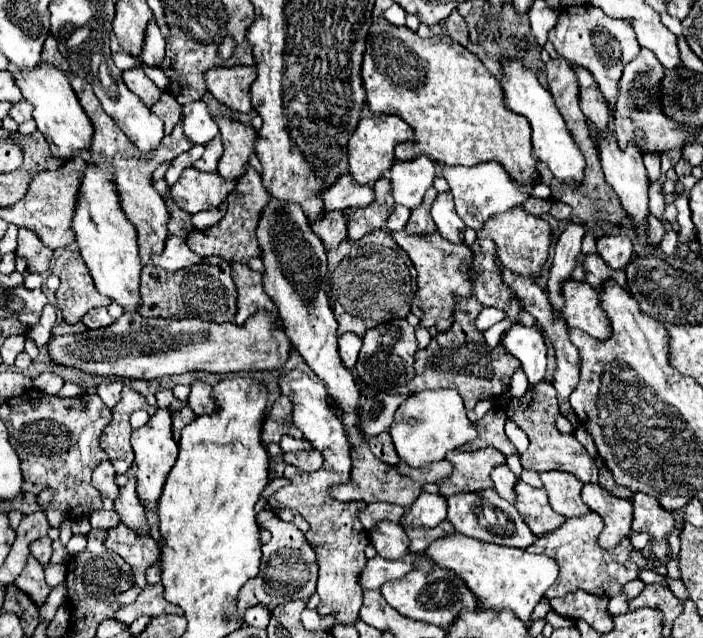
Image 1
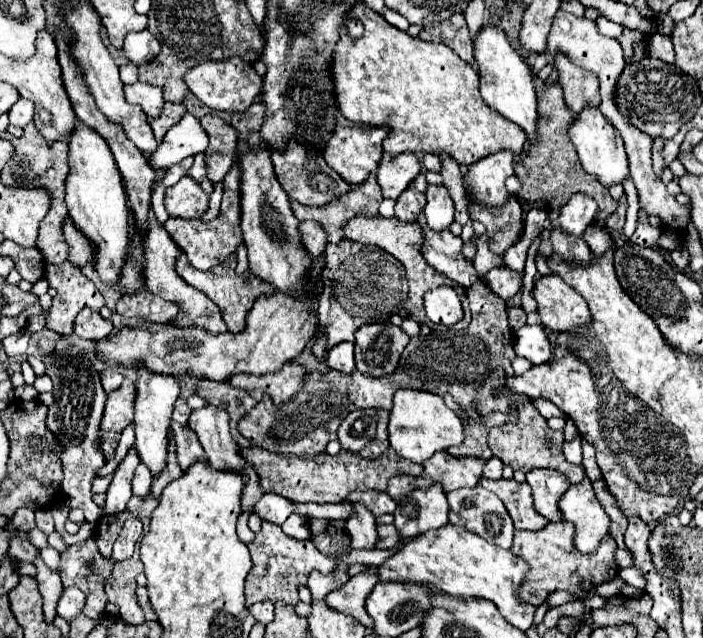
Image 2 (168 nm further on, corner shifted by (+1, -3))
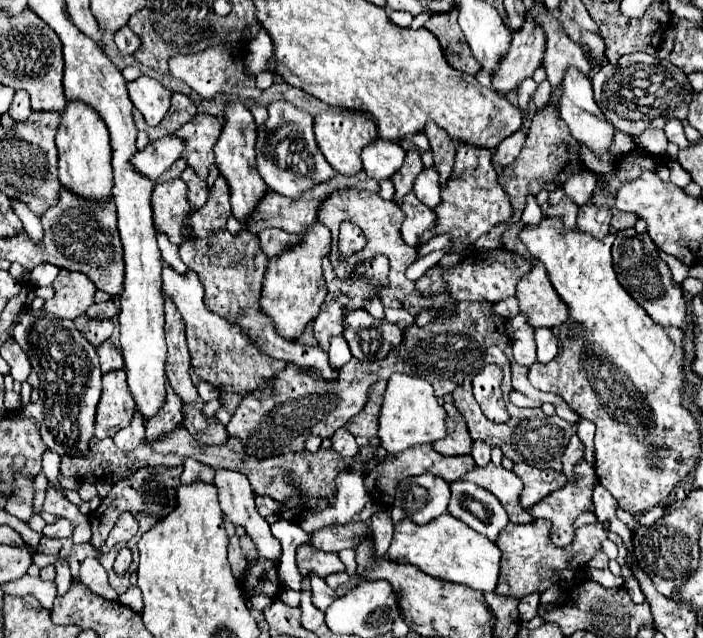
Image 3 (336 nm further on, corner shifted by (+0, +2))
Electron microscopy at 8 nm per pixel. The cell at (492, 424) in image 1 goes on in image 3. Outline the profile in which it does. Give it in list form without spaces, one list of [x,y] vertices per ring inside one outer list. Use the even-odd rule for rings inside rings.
[[[445,402],[443,404],[447,416],[455,422],[455,430],[439,440],[439,442],[433,442],[433,448],[439,452],[439,454],[445,454],[445,456],[461,456],[461,454],[471,454],[471,446],[473,446],[473,440],[469,436],[469,430],[467,430],[467,422],[463,422],[463,414],[459,414],[459,410],[453,406],[453,402]]]

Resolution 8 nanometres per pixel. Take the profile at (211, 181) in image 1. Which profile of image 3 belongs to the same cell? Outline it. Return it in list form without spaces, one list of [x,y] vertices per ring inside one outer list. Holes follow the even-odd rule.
[[[181,178],[167,184],[157,184],[153,190],[153,220],[159,232],[165,232],[173,244],[181,244],[183,220],[191,214],[191,204],[187,202],[187,182]]]

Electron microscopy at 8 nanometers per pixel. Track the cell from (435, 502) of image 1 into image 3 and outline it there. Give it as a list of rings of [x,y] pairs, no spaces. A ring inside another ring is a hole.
[[[433,474],[405,478],[397,484],[391,518],[395,524],[409,518],[415,524],[427,524],[447,512],[449,484]]]

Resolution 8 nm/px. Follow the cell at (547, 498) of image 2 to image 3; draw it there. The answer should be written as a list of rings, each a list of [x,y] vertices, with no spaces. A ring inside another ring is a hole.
[[[525,462],[515,464],[513,472],[525,484],[523,494],[521,494],[521,506],[525,510],[535,506],[535,502],[541,502],[543,498],[547,498],[547,494],[551,494],[553,490],[559,490],[567,484],[567,476],[563,472],[557,472],[557,470],[551,470],[551,468],[541,470],[541,468],[529,466]]]

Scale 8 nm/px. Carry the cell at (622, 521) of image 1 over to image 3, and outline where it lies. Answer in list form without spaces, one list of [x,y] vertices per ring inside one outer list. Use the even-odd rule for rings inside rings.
[[[579,460],[575,468],[583,468],[583,478],[567,482],[563,488],[555,490],[547,498],[543,498],[543,502],[535,504],[529,510],[533,518],[547,518],[553,522],[551,540],[557,546],[569,546],[575,540],[573,522],[583,512],[589,512],[593,504],[593,484],[595,484],[593,468],[585,460]]]

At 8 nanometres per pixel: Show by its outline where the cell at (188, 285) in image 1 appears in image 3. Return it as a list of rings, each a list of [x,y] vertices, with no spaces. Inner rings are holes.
[[[107,300],[103,304],[93,304],[87,310],[87,316],[91,316],[91,318],[113,318],[115,314],[117,314],[117,306],[113,300]]]

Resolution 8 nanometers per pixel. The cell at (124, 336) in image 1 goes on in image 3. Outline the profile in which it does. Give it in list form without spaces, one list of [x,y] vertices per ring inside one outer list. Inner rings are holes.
[[[317,222],[303,236],[301,244],[271,258],[261,290],[261,310],[273,318],[279,336],[287,340],[299,340],[307,324],[317,318],[327,294],[321,260],[323,256],[329,254],[329,248],[331,248],[331,234],[323,224]]]

